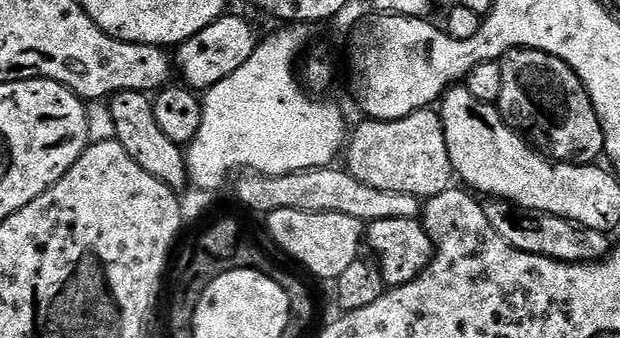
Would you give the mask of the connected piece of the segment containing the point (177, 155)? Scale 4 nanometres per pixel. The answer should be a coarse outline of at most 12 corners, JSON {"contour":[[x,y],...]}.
{"contour":[[150,94],[109,99],[115,139],[172,191],[187,156],[157,125]]}

